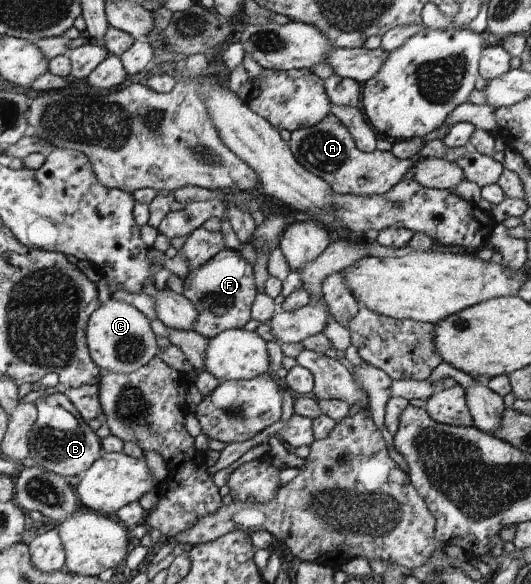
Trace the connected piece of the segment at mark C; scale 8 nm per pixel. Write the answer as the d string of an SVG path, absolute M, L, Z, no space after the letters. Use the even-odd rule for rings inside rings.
M112 296L91 314L86 335L91 356L102 372L130 374L150 363L158 354L158 344L146 316L136 307Z

